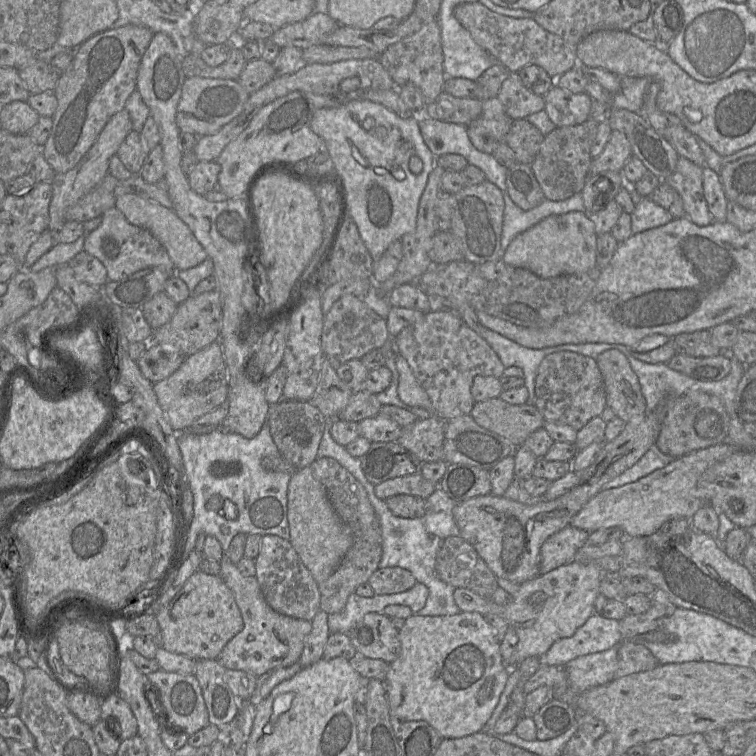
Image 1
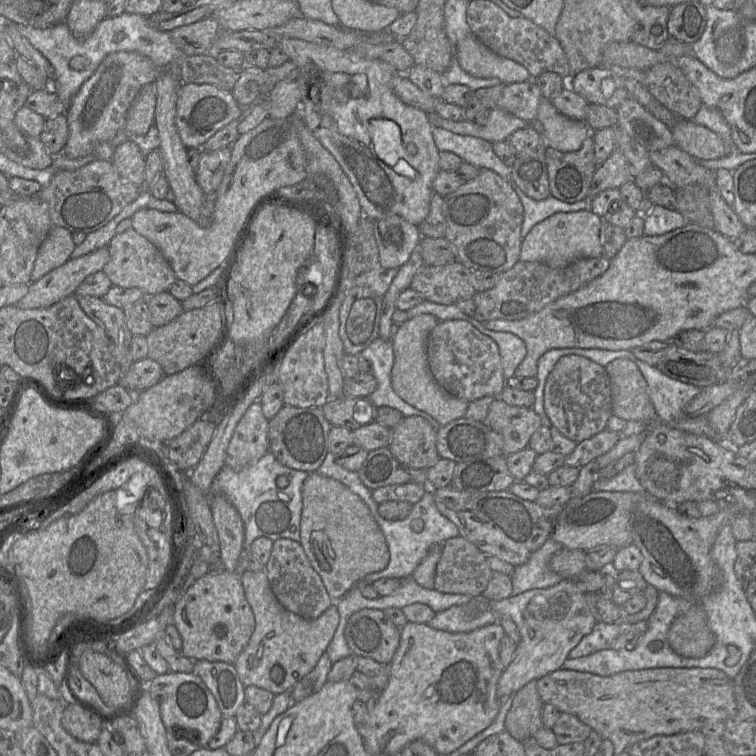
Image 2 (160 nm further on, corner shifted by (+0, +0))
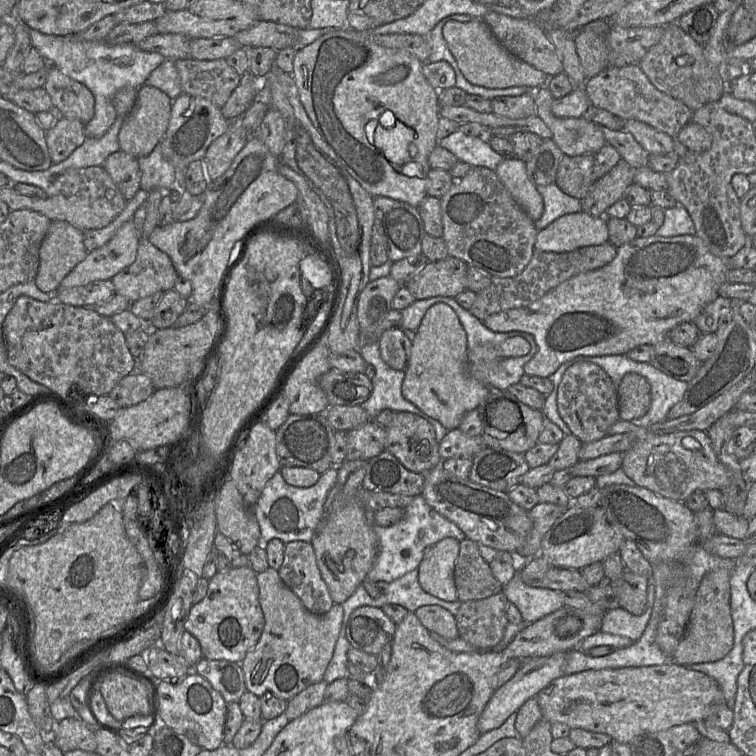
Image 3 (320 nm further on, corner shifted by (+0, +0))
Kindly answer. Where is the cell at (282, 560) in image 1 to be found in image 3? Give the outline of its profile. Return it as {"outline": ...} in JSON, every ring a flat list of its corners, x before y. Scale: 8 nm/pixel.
{"outline":[[311,542,286,543,283,563,278,573,311,613,323,615,333,606,334,602,317,566]]}

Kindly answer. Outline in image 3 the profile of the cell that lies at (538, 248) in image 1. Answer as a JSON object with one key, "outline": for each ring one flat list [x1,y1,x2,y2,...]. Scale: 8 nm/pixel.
{"outline":[[585,212,563,215,538,231,534,250,571,252,608,241,606,217,593,217]]}

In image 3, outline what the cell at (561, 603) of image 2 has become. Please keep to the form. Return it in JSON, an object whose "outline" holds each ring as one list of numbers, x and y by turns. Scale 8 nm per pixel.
{"outline":[[566,652,554,653,550,656,530,657,522,659,514,676,502,686,498,687,478,720,478,731,484,734,490,730,499,728,508,717,516,713,518,709,530,698,547,687,553,680,562,677,566,668]]}

